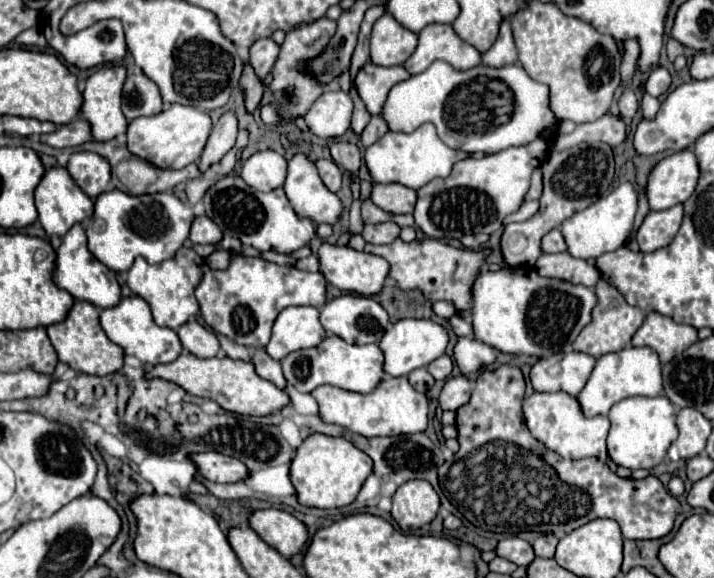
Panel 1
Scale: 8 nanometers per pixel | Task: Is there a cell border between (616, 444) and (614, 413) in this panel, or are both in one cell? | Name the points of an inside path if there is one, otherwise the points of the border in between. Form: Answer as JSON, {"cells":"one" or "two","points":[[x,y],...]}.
{"cells":"one","points":[[624,429]]}

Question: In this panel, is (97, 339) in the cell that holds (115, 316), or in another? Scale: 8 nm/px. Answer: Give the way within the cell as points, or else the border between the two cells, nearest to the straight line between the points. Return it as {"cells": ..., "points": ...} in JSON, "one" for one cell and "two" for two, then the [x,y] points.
{"cells":"two","points":[[101,310],[101,328],[103,328],[111,342],[123,348],[124,355]]}

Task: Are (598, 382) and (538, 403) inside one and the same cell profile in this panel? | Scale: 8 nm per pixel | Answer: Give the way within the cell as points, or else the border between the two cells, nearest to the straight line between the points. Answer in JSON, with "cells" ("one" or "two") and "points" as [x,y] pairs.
{"cells":"two","points":[[575,397],[579,401],[579,404],[581,405],[581,410],[583,411],[583,414],[586,417],[608,415]]}

